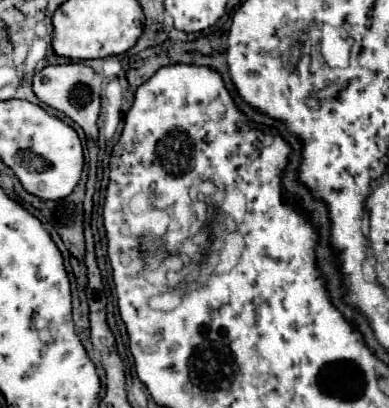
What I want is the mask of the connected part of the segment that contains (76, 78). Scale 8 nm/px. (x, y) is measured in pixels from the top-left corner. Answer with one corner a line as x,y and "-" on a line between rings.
70,62
63,65
49,65
34,75
34,93
46,105
66,113
74,119
88,137
96,137
98,133
98,115
100,115
100,85
102,79
82,62

